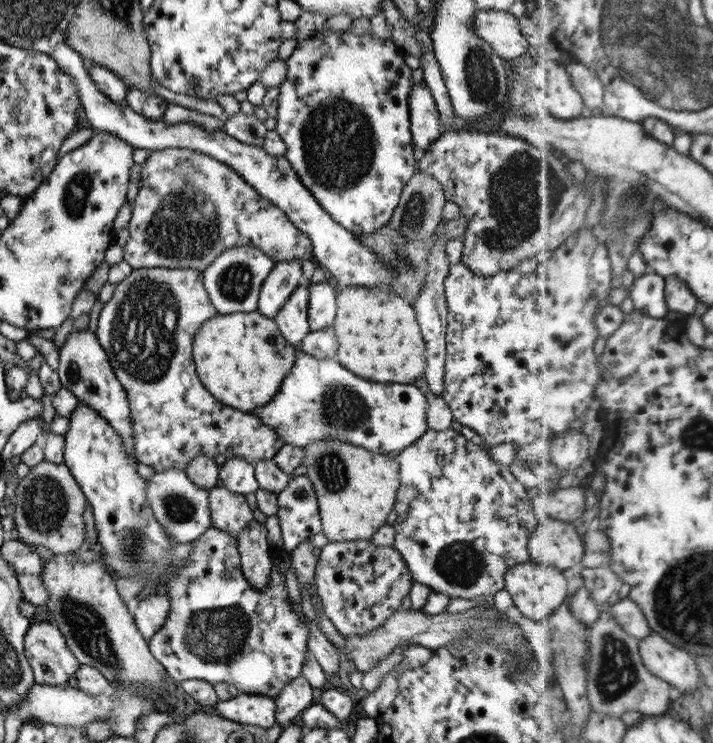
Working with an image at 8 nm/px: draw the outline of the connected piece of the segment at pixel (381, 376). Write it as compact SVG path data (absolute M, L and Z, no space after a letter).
M343 287L337 293L333 329L338 340L336 358L356 376L380 383L414 384L425 374L427 354L414 307L394 292L378 287Z

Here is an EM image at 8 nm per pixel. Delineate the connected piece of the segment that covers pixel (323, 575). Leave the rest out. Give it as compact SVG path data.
M368 539L327 543L318 553L314 579L323 612L346 639L348 636L366 636L370 631L380 628L390 616L396 614L402 599L410 596L415 581L402 555L393 545L378 546Z

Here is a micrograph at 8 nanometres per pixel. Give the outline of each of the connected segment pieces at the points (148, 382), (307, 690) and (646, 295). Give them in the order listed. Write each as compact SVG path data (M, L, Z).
M141 268L132 269L132 272L122 280L114 285L113 296L108 302L103 305L99 312L97 329L95 332L98 342L102 345L102 348L106 351L108 360L110 361L113 372L116 374L118 381L124 387L126 391L130 416L133 424L133 439L135 452L135 462L140 464L146 464L146 466L152 466L155 472L162 472L163 470L170 470L171 468L177 468L178 470L185 470L187 464L190 464L197 456L203 454L213 458L218 454L224 454L227 459L233 457L240 457L247 460L250 463L255 464L260 460L272 459L273 456L285 445L285 442L277 435L272 427L266 426L261 420L252 413L245 413L238 409L222 404L219 400L216 400L215 396L212 396L211 392L201 384L199 377L197 376L197 370L193 361L192 352L192 336L198 332L198 328L204 324L207 320L210 320L213 316L217 316L219 312L212 304L208 291L204 286L203 273L194 269L183 268Z
M304 675L288 681L275 698L275 720L280 726L288 726L317 700L317 692Z
M654 271L635 279L631 298L637 310L657 319L666 319L671 311L667 301L667 277Z

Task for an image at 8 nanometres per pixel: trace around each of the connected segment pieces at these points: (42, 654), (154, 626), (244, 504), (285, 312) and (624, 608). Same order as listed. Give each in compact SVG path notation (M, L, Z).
M48 621L32 622L27 630L25 656L36 683L65 685L73 681L80 664L62 635L62 631Z
M160 591L142 599L132 618L144 640L149 642L168 621L168 613L170 613L170 599Z
M224 486L209 490L209 507L212 527L232 536L237 537L254 520L254 512L245 495L236 494Z
M300 283L290 295L282 310L273 318L282 336L298 348L298 344L309 333L307 312L311 283Z
M630 596L614 605L614 613L620 625L624 626L636 639L640 639L640 642L655 634L646 613L642 611L640 605L631 600Z

